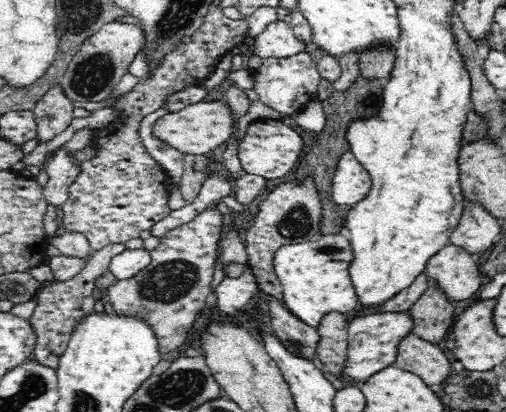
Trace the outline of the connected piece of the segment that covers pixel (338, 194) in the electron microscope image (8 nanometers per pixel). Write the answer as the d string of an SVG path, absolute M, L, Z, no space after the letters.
M350 152L338 161L333 176L332 196L336 204L355 205L364 200L371 189L369 172Z

